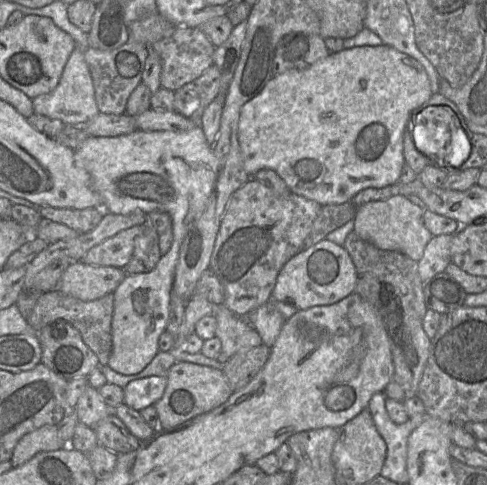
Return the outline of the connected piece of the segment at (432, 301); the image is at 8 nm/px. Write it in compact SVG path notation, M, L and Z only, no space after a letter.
M445 271L423 282L425 305L439 314L446 314L464 305L466 291Z

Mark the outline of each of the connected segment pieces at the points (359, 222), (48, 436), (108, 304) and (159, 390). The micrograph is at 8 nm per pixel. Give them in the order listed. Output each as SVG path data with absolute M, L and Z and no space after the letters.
M395 195L385 200L358 206L353 231L379 249L401 252L418 262L424 254L426 245L433 237L424 225L423 213L424 210L406 196Z
M45 425L21 438L14 448L10 462L13 468L17 468L40 452L55 451L63 447L58 426Z
M58 289L43 293L38 299L26 321L32 332L57 320L65 320L74 326L81 334L85 344L97 355L100 365L107 365L112 348L112 319L114 312L114 295L107 294L99 299L83 301L64 294Z
M149 376L129 382L123 388L123 403L137 411L154 406L163 396L167 380L167 376Z

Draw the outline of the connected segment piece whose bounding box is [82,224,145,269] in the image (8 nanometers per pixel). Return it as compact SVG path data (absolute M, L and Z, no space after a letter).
M145 225L122 230L87 251L82 261L96 266L125 268L132 258L136 241L145 231Z

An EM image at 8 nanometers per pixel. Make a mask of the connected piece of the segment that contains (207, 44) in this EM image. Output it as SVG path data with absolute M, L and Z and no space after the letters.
M176 26L170 36L151 44L149 49L161 60L161 87L176 91L200 77L213 64L213 53L216 47L198 27Z

